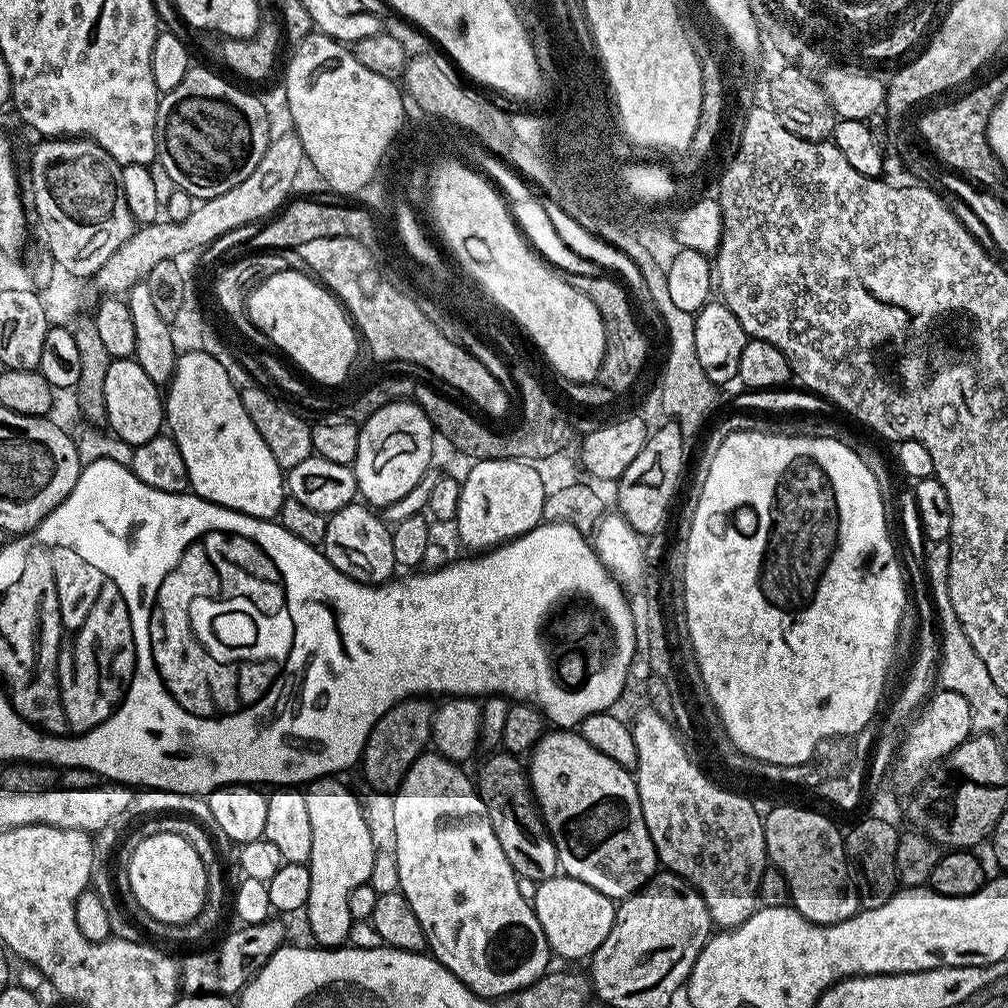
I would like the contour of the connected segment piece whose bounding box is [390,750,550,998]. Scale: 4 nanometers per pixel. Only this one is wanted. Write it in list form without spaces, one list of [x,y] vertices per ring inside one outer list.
[[[435,750],[425,751],[412,763],[403,782],[399,788],[395,789],[394,795],[391,797],[393,800],[390,815],[394,818],[394,829],[397,835],[399,891],[406,898],[406,902],[410,902],[410,910],[414,910],[418,922],[422,922],[422,930],[428,936],[428,948],[431,955],[439,960],[442,966],[451,970],[477,996],[497,998],[510,994],[511,991],[517,991],[519,988],[530,986],[539,976],[549,971],[550,949],[546,942],[546,934],[538,922],[536,912],[532,909],[529,897],[527,895],[524,897],[524,892],[520,889],[522,881],[510,866],[510,861],[506,858],[506,854],[498,842],[498,834],[494,834],[494,826],[490,826],[490,818],[487,816],[486,806],[483,805],[483,800],[477,792],[477,785],[474,783],[473,777],[468,777],[460,768],[463,767],[457,761],[447,760],[445,756],[441,756]]]

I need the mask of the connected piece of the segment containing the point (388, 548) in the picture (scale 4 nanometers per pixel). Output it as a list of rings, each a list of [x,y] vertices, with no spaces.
[[[362,502],[350,503],[329,515],[322,551],[340,573],[367,584],[387,583],[398,566],[391,529],[369,505]]]

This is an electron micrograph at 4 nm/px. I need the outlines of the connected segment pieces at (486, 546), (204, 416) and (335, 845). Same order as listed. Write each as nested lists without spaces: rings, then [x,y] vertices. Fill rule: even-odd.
[[[477,460],[471,467],[468,477],[463,477],[460,486],[460,501],[454,521],[454,529],[461,545],[476,548],[472,550],[491,550],[498,544],[508,543],[515,536],[526,534],[541,523],[546,487],[544,488],[544,480],[536,469],[539,467],[522,460]]]
[[[181,351],[166,385],[163,402],[166,428],[182,454],[182,462],[186,462],[191,491],[223,508],[259,520],[276,520],[286,499],[286,472],[274,462],[274,454],[270,454],[270,446],[262,442],[262,434],[254,430],[254,422],[250,422],[250,414],[246,414],[246,406],[240,401],[240,390],[230,382],[225,361],[203,351]]]
[[[321,778],[315,782],[307,785],[304,797],[306,798],[306,806],[310,813],[310,830],[314,837],[314,843],[310,845],[310,858],[308,859],[307,865],[310,870],[310,898],[308,899],[308,907],[306,909],[306,915],[308,915],[308,928],[312,931],[312,936],[317,945],[321,948],[338,948],[345,943],[344,940],[348,936],[348,931],[352,928],[352,891],[355,888],[360,888],[369,883],[371,878],[371,871],[374,870],[375,854],[377,852],[374,844],[374,839],[371,838],[370,826],[367,825],[366,810],[360,805],[360,800],[347,788],[344,784],[339,784],[339,779],[336,778]]]

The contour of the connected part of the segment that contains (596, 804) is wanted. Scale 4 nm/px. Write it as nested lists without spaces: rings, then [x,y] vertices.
[[[579,731],[550,732],[541,736],[531,749],[532,761],[527,761],[526,771],[535,805],[558,850],[563,875],[578,878],[586,882],[586,886],[594,886],[594,890],[619,902],[644,887],[658,871],[654,842],[650,830],[646,830],[646,818],[642,818],[642,802],[638,798],[635,775],[590,746]]]

